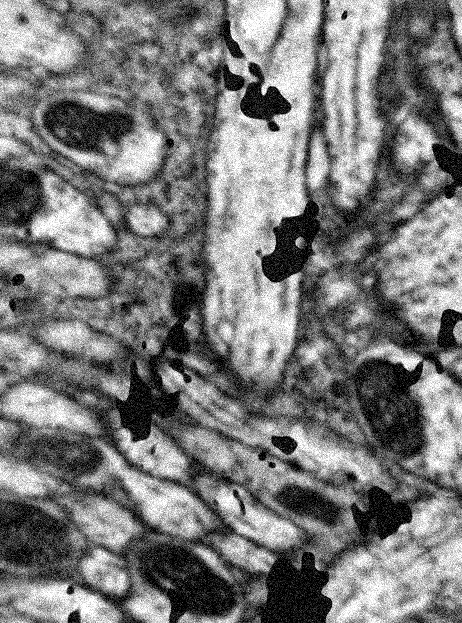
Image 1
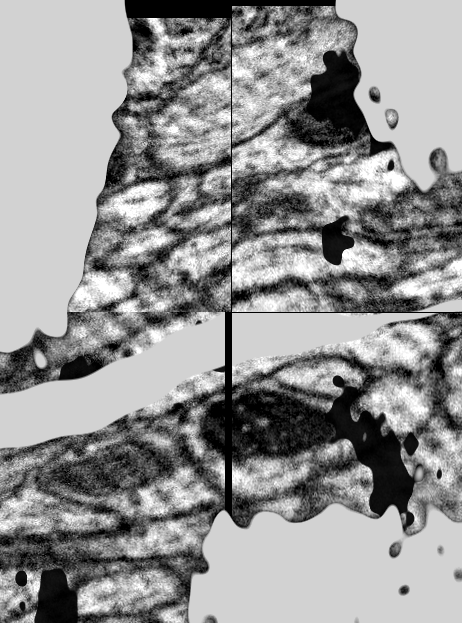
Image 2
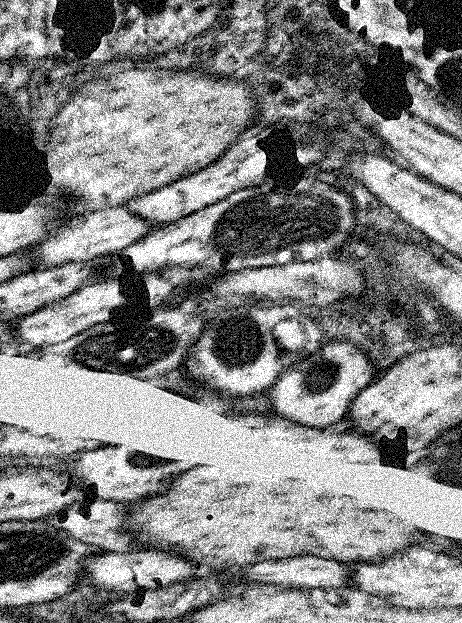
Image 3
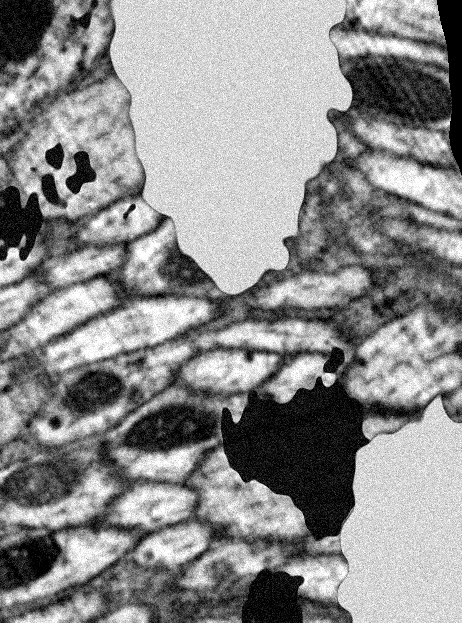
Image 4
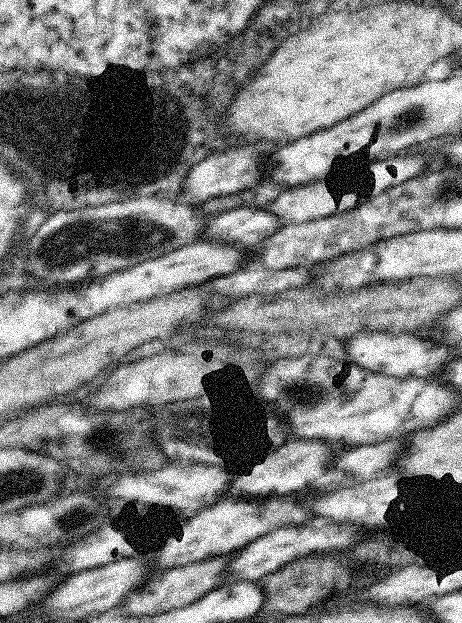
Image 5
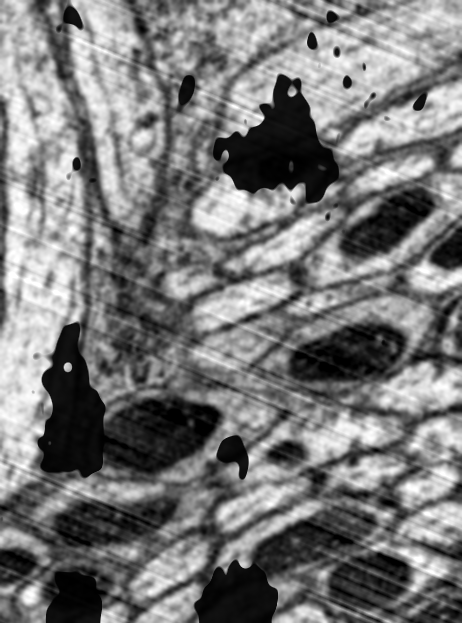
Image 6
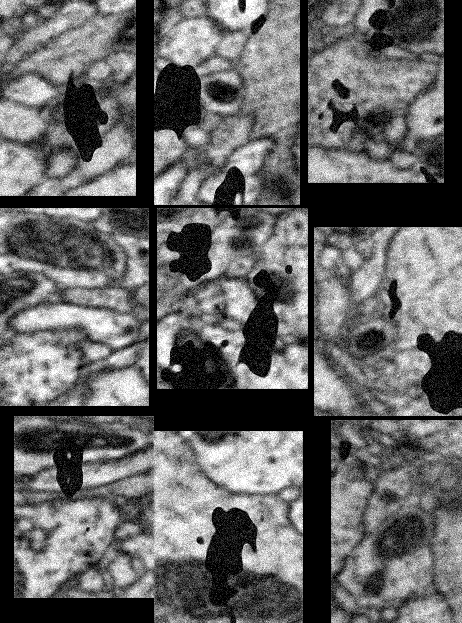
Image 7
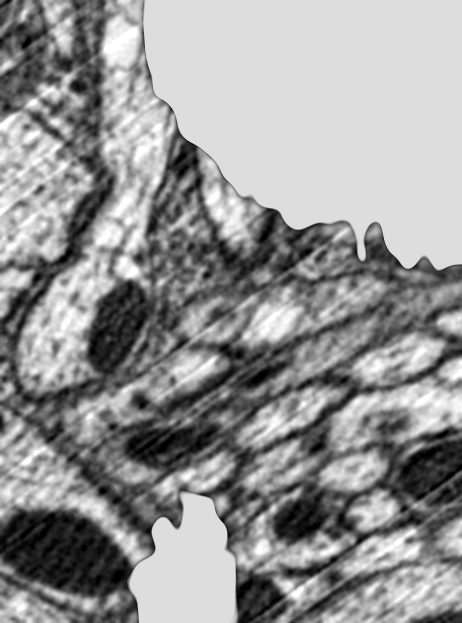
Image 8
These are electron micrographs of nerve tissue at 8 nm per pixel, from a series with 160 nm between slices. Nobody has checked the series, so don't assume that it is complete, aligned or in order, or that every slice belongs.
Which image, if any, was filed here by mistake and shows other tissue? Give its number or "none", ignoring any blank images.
7

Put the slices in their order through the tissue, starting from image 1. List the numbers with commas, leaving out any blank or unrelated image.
1, 8, 6, 5, 2, 4, 3

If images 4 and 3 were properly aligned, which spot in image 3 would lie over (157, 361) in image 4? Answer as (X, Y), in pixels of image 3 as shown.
(221, 325)

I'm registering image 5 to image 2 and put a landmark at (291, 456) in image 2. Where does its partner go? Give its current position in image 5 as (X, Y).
(324, 421)

